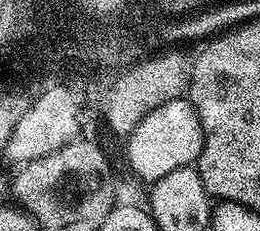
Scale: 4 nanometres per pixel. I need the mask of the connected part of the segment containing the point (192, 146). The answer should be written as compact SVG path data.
M187 97L175 98L154 108L127 135L128 166L145 184L162 180L166 172L174 172L183 166L191 166L202 152L204 133L196 115L196 109Z

